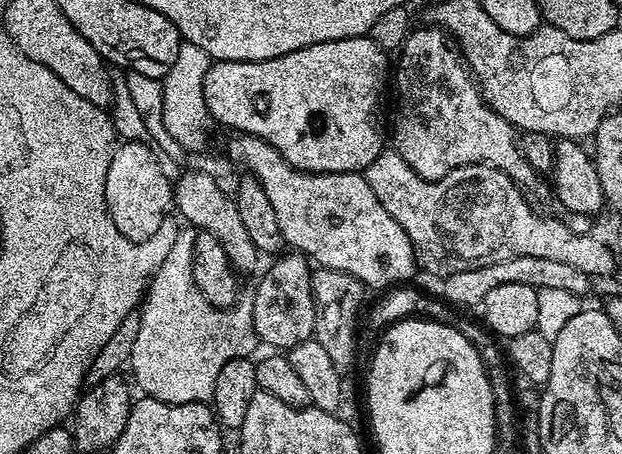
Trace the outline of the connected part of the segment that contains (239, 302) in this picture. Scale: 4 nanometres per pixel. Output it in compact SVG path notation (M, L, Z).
M191 226L179 228L167 258L147 289L140 307L140 330L133 343L129 366L145 396L161 402L211 402L217 376L229 359L253 358L260 349L252 312L252 295L241 290L229 309L208 303L192 275L192 259L199 232Z

